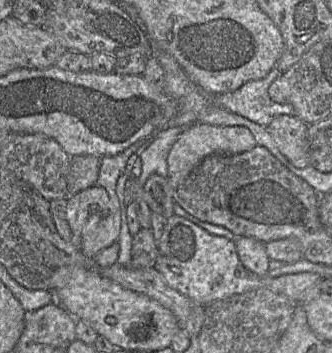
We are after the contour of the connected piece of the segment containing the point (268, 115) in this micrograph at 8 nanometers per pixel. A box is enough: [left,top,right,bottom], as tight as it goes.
[210,67,295,127]

